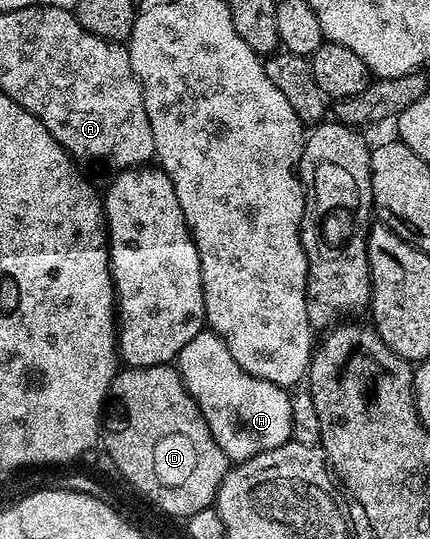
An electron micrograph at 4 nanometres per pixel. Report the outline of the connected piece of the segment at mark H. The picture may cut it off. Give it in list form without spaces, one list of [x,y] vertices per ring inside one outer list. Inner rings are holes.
[[[203,330],[196,334],[196,338],[180,350],[176,367],[227,461],[247,460],[256,454],[264,454],[264,450],[276,450],[276,446],[291,443],[291,393],[279,384],[245,372],[240,362],[232,358],[232,350],[228,350],[213,331]]]

